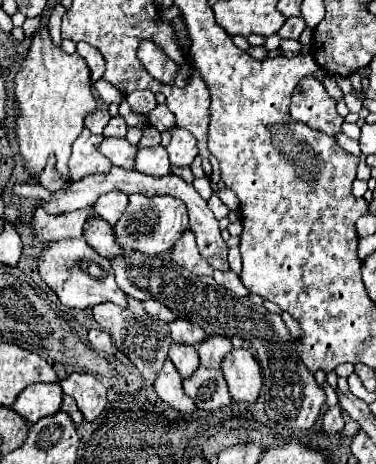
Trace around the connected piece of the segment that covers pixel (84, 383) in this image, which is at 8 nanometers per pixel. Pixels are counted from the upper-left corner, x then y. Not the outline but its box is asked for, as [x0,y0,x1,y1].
[61,373,107,421]

